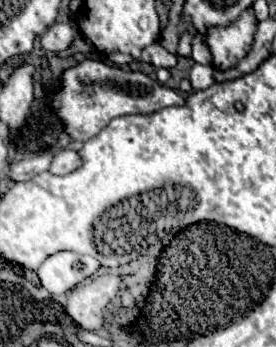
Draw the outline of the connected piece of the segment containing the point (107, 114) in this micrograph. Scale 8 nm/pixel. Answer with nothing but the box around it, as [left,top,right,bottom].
[49,60,185,142]

